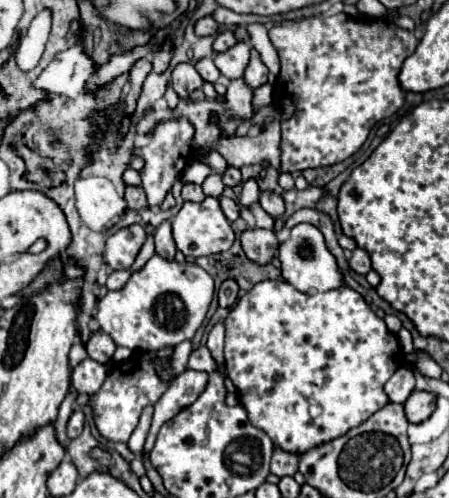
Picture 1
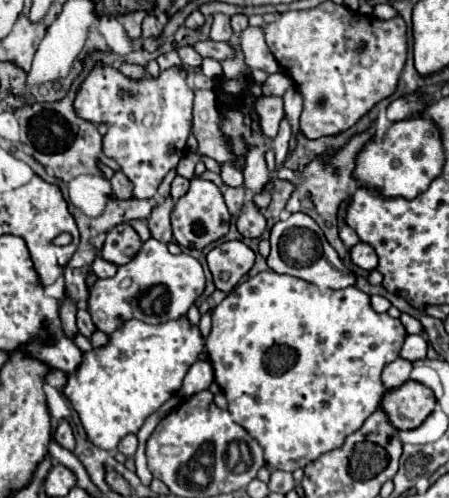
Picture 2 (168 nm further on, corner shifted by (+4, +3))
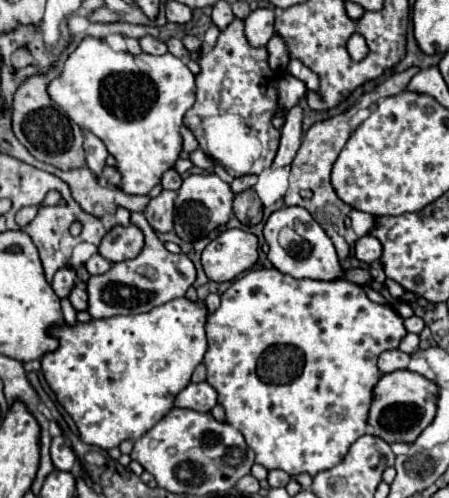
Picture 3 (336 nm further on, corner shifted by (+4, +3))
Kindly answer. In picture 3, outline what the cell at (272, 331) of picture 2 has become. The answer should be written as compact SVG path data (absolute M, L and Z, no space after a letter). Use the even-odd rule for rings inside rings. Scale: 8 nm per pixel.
M260 268L260 270L250 270L242 278L234 280L232 286L222 294L220 308L208 316L206 334L208 334L208 352L204 354L204 366L208 370L208 384L212 384L212 388L218 392L218 404L222 404L222 408L226 410L226 422L232 428L240 430L248 446L254 450L256 464L262 464L266 470L274 470L274 468L284 470L290 476L296 476L302 472L316 476L318 472L324 472L340 464L344 456L348 454L350 446L368 432L366 418L368 418L368 408L372 402L372 388L382 376L380 370L376 368L376 360L380 352L398 348L400 340L406 336L406 328L402 324L402 318L396 314L392 306L372 302L360 286L344 278L330 280L330 282L310 280L310 278L296 280L288 274L282 274L276 268Z

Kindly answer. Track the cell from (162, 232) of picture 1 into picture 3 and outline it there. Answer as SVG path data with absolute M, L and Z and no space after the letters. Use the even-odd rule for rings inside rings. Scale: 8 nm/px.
M162 190L156 198L150 200L150 204L144 210L144 216L148 224L158 232L170 232L172 230L172 216L174 216L174 190Z

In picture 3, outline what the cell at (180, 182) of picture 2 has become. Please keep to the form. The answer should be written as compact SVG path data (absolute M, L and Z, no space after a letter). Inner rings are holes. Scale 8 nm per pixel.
M172 168L172 170L164 172L160 184L162 184L162 188L166 188L166 190L178 190L180 184L182 184L182 178L180 178L180 174Z

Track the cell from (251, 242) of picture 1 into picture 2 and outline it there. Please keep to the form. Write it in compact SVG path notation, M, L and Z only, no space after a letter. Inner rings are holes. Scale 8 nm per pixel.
M248 202L242 210L242 214L238 216L236 226L244 238L260 238L266 230L266 218L260 214L260 210L254 206L254 202Z

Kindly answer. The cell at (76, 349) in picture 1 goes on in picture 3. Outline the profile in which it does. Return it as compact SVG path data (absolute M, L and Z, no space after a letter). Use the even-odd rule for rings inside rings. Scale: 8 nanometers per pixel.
M64 266L60 268L56 274L54 274L54 286L52 290L60 296L60 298L66 298L68 292L72 290L72 284L76 282L76 272L70 268L70 266Z

